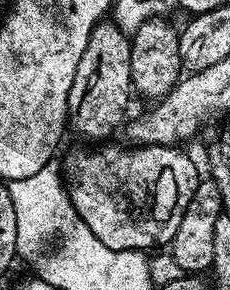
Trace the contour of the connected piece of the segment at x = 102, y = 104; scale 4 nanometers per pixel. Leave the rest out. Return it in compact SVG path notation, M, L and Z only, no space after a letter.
M101 20L99 24L90 32L90 40L86 42L86 52L82 52L82 60L78 60L78 68L74 72L74 84L70 84L70 96L68 97L68 120L66 123L67 129L72 130L80 138L104 138L100 140L108 140L112 133L119 131L121 127L125 125L126 117L124 118L124 113L128 110L128 97L134 94L134 89L131 82L131 72L130 72L130 38L125 31L121 30L119 26L116 25L115 21L112 20Z

